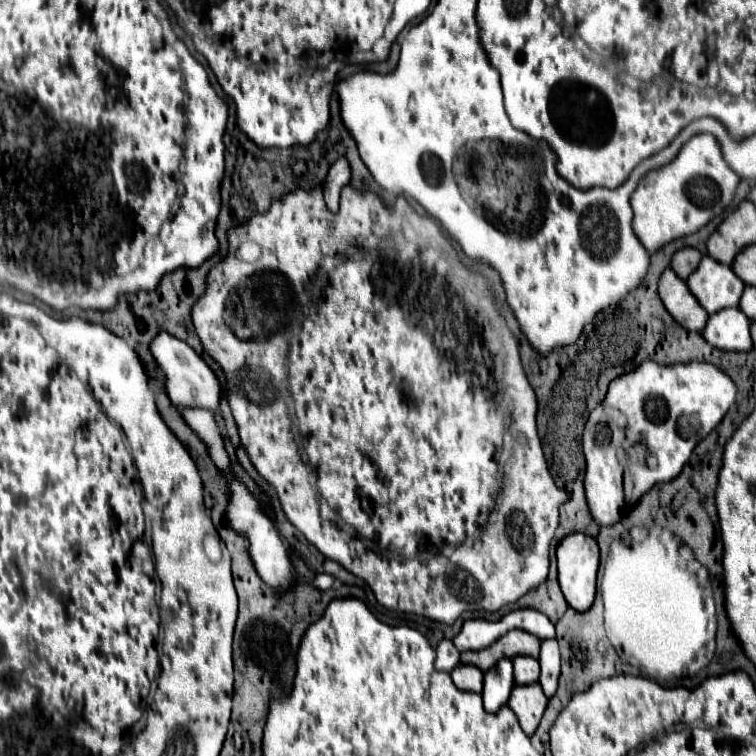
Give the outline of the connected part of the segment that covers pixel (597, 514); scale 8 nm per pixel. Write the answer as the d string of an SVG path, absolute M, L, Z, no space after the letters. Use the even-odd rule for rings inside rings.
M645 361L629 375L621 375L613 381L603 403L591 411L583 433L583 451L587 459L585 493L593 519L601 527L615 525L653 485L675 479L681 467L689 461L693 447L705 439L717 423L721 423L725 411L729 411L735 401L735 395L737 389L733 387L729 375L711 363L657 365L653 361ZM615 415L623 417L623 423L617 421ZM627 435L633 435L633 441L639 439L637 445L645 447L645 451L637 451L629 463L629 473L633 479L629 499L625 499L623 465L617 459L617 451L625 447Z

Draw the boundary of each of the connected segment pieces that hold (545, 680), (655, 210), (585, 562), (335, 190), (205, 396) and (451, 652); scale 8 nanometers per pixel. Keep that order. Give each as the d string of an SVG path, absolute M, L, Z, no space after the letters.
M555 639L541 641L539 665L541 665L539 685L543 687L545 697L551 697L557 691L557 679L559 679L559 667L561 667L559 647L557 647L557 641Z
M705 133L695 135L681 147L671 163L649 171L631 195L631 207L635 213L633 231L637 239L649 253L655 253L659 247L675 239L697 233L731 203L737 183L739 177L725 163L717 139Z
M583 533L567 535L557 547L557 565L559 565L559 583L561 591L575 611L587 611L595 599L595 581L599 569L599 547L597 541Z
M339 157L333 163L333 167L329 169L327 179L325 179L325 187L323 187L325 203L327 203L327 207L331 211L339 209L339 193L349 183L349 179L351 179L351 167L349 167L349 163L347 163L345 157Z
M161 331L149 345L149 351L155 359L155 365L165 375L165 393L171 403L177 407L205 407L215 411L219 407L221 397L221 383L215 373L207 367L207 363L185 343L175 339L173 335Z
M443 639L443 641L437 645L435 653L437 653L435 667L437 667L439 671L447 671L447 673L449 673L449 671L453 671L453 667L459 665L459 651L453 647L453 643L451 643L449 639Z

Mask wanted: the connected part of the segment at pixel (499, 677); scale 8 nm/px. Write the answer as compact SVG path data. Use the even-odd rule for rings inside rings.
M501 659L497 667L491 667L483 675L483 705L485 711L495 713L499 707L503 707L513 691L513 665L509 659Z

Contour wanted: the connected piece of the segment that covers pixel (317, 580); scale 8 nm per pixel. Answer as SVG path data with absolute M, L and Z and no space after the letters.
M321 573L321 575L315 575L313 577L313 581L311 581L311 587L315 587L315 589L319 589L319 591L327 591L327 589L331 589L333 587L333 577L331 575L327 575L327 573Z

